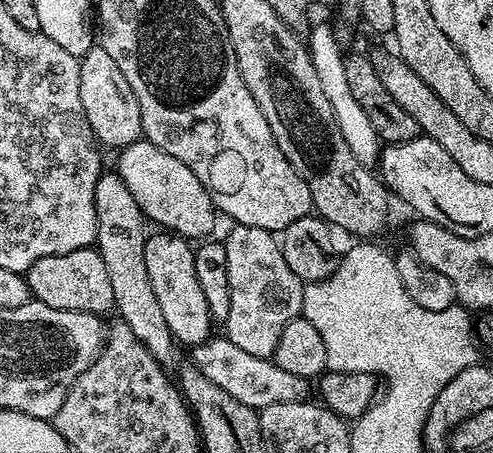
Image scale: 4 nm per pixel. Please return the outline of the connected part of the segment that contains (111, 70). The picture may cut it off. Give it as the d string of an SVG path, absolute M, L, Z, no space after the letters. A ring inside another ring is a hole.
M99 46L79 57L79 62L82 110L86 110L86 122L90 122L90 130L94 130L97 141L105 149L119 150L141 139L142 110L138 110L138 98L134 98L130 82L126 82L122 70L118 70L118 62Z

